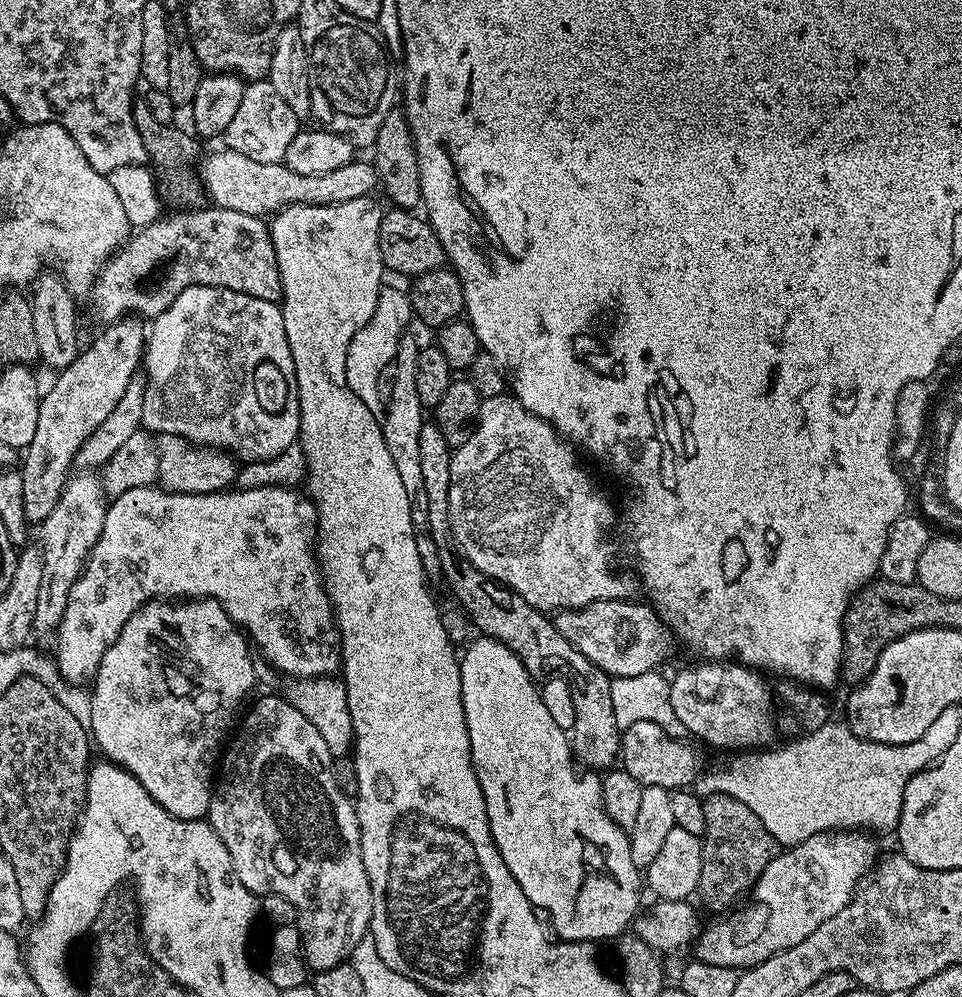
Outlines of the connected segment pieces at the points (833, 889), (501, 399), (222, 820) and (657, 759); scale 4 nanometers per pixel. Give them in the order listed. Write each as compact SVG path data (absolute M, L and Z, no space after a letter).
M837 830L835 832L819 832L814 838L806 838L806 842L785 847L762 870L762 874L756 880L750 893L752 905L744 908L741 912L729 911L721 920L713 924L706 923L702 931L694 940L695 959L702 962L710 962L710 966L726 966L743 970L753 968L762 962L766 962L771 956L776 956L782 950L790 946L798 946L802 938L810 938L822 922L827 922L838 914L852 900L853 894L860 887L868 873L876 867L878 855L876 856L876 844L873 837L864 830Z
M505 394L485 396L481 399L480 414L476 417L470 438L466 438L466 442L462 442L462 446L453 451L450 462L448 517L452 523L452 533L456 543L464 551L466 558L470 558L470 562L474 562L478 570L482 570L482 574L526 598L530 606L540 609L545 614L555 614L569 608L585 608L599 600L630 600L637 595L635 593L637 581L635 579L632 581L630 577L612 569L612 544L608 541L608 531L612 528L612 504L596 489L595 482L588 477L588 472L580 465L579 458L581 459L574 451L573 445L559 436L545 420L530 414L530 410L526 410L526 406L522 406L522 402L518 402L515 396Z
M283 695L264 696L248 712L248 717L239 721L230 743L222 756L222 771L218 776L210 806L208 807L207 822L222 838L226 850L230 850L230 862L234 862L234 870L246 886L246 890L255 892L257 897L264 897L268 893L276 893L292 902L297 908L296 927L300 930L300 940L304 943L304 959L313 973L322 970L330 970L334 966L345 963L351 957L354 946L362 942L364 936L369 935L372 923L372 891L370 890L370 878L366 878L366 866L362 862L362 842L360 841L360 827L356 817L355 803L342 790L338 790L338 782L334 782L332 773L332 755L326 750L326 741L322 734L314 727L314 722L302 714Z
M638 722L633 728L623 729L620 741L622 767L644 787L662 786L669 790L684 790L701 775L700 756L687 744L654 722Z

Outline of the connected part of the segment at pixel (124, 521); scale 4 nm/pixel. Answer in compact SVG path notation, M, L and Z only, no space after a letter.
M276 484L258 486L257 488L233 487L222 492L199 492L198 494L182 494L167 492L159 486L149 486L138 490L126 490L126 494L115 497L108 504L108 513L102 522L102 534L98 534L98 542L94 542L94 550L88 555L78 582L74 582L74 590L70 592L70 602L66 604L66 614L56 627L56 652L54 664L64 676L73 676L73 681L91 681L102 662L102 654L106 654L109 646L122 634L122 626L130 622L130 618L143 604L155 601L157 598L203 598L217 600L226 610L226 614L243 630L255 651L264 655L268 664L273 664L280 672L285 672L288 678L328 678L341 671L340 663L340 632L336 628L336 614L332 599L325 588L324 577L320 574L320 566L314 551L313 541L308 540L308 532L300 521L300 500L291 488L279 488Z

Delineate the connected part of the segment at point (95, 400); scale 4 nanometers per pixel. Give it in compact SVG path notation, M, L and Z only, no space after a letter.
M129 314L121 320L105 325L92 340L92 345L85 347L81 351L80 357L70 366L59 369L56 381L52 384L52 389L45 391L40 398L38 406L38 430L34 434L30 446L23 449L22 463L18 471L22 474L22 495L25 505L26 516L29 523L41 524L54 506L58 506L60 492L70 479L73 471L76 455L86 438L102 426L102 422L114 411L114 406L118 406L122 394L126 394L126 386L130 386L130 378L136 376L141 369L146 347L146 324L141 317Z

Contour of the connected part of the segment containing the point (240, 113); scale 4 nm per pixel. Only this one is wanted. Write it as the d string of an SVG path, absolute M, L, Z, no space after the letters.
M265 78L254 80L244 85L242 102L230 126L224 131L223 139L227 147L232 148L238 154L246 154L246 158L254 158L254 162L281 163L290 146L294 134L301 131L302 120L286 106L286 101L278 95L278 90Z

